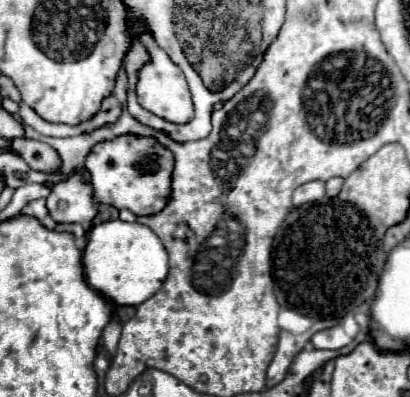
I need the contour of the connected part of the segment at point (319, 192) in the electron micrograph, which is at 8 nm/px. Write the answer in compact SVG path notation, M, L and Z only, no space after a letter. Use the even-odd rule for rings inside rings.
M310 181L302 187L298 187L294 191L294 197L292 197L292 205L294 207L302 207L306 203L312 203L312 201L318 201L324 197L324 183L322 181Z

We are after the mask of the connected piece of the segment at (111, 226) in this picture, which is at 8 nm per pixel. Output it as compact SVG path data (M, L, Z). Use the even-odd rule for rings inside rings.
M120 219L92 227L82 261L90 287L120 307L138 307L150 299L150 295L162 287L168 275L168 255L154 231L146 225L124 223Z

